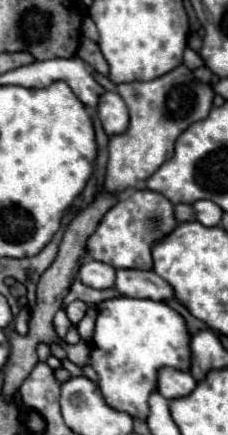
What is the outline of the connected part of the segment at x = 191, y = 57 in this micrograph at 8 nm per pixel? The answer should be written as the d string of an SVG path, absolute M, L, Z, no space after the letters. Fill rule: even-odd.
M186 48L186 52L184 52L184 64L186 64L188 68L196 70L196 68L200 68L200 66L204 64L204 60L200 58L198 52L194 52L192 48Z

